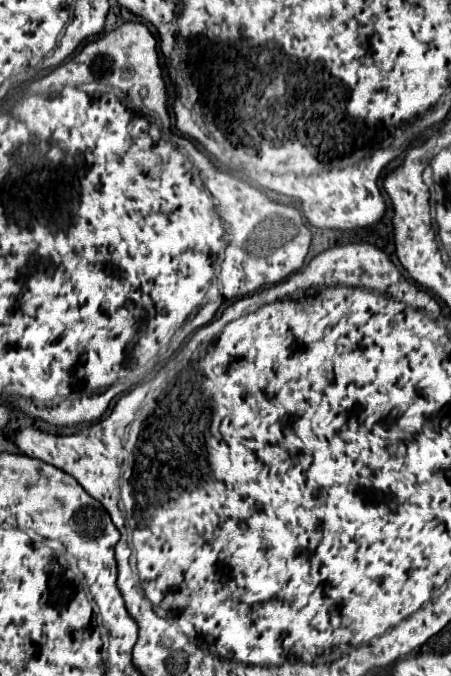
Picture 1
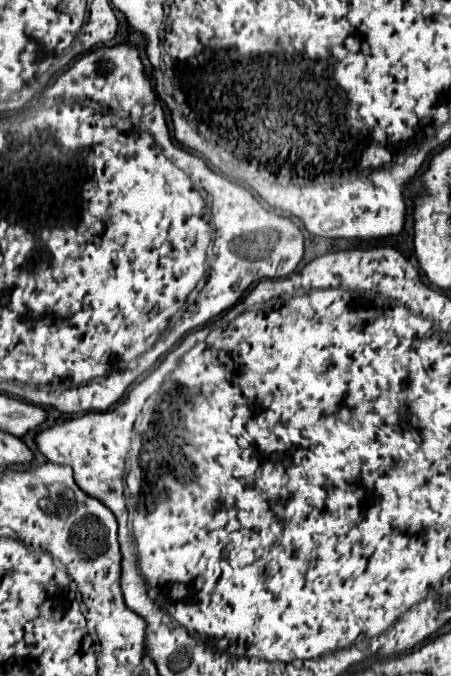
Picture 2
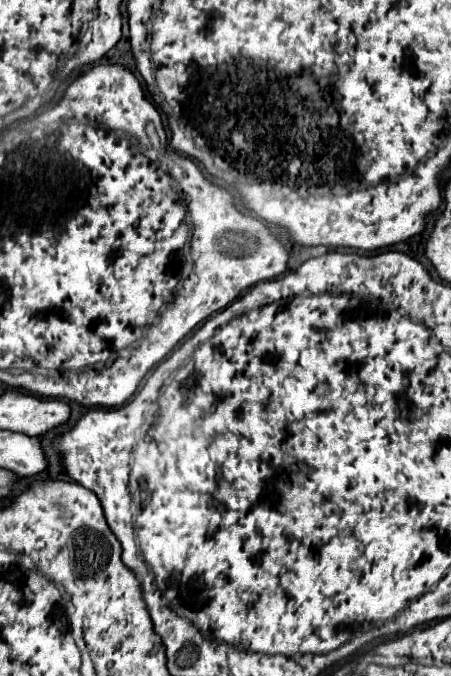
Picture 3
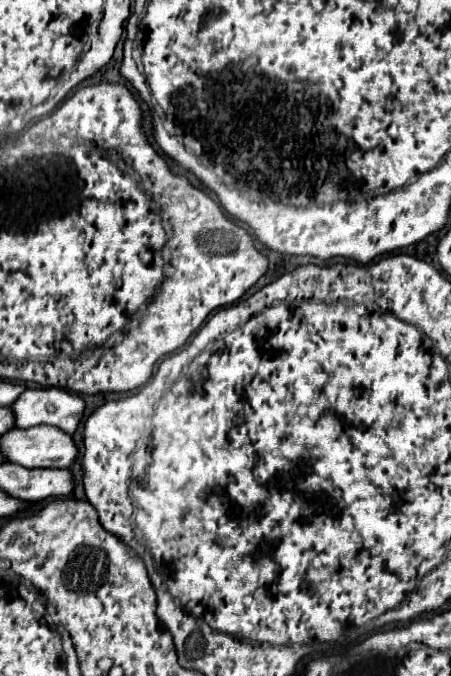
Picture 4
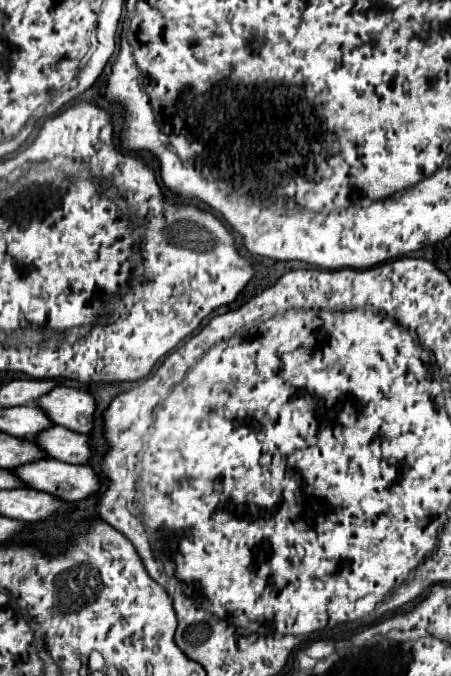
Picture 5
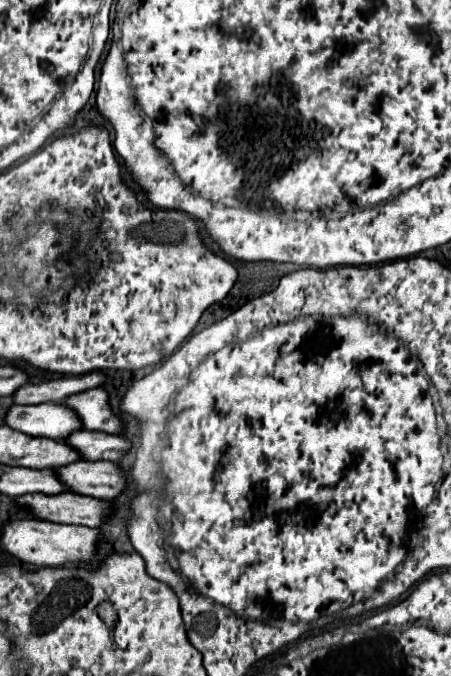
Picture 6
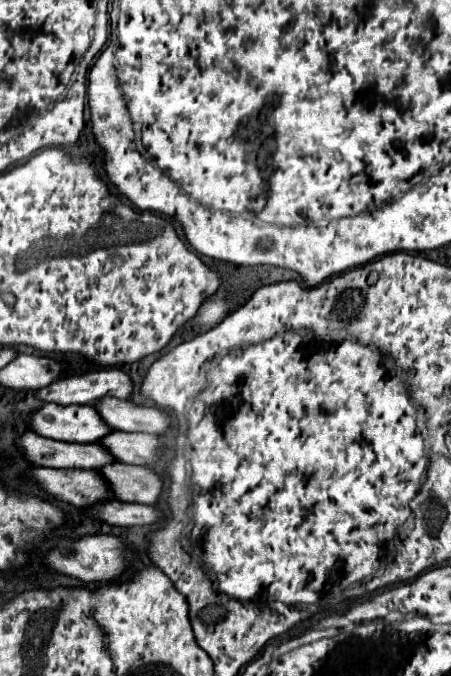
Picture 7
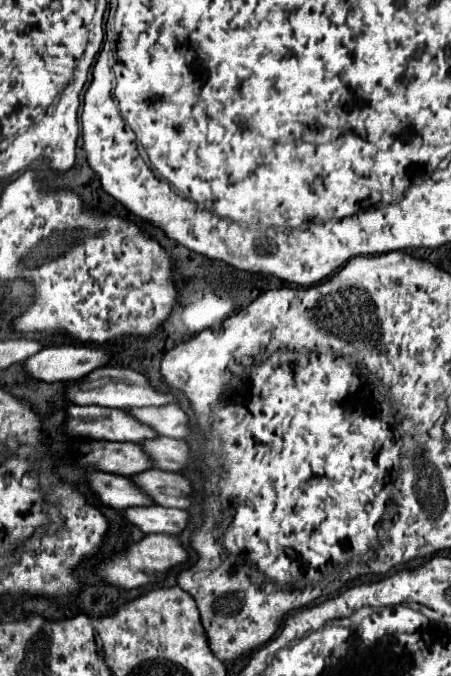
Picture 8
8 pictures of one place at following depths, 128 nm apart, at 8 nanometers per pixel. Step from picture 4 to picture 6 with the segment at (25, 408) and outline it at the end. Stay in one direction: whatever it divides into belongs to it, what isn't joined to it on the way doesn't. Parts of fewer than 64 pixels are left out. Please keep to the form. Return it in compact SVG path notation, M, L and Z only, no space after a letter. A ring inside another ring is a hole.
M104 388L80 392L66 402L70 408L76 408L78 416L84 420L86 430L102 430L108 434L118 434L124 430L122 420L112 412L108 404L108 392Z

